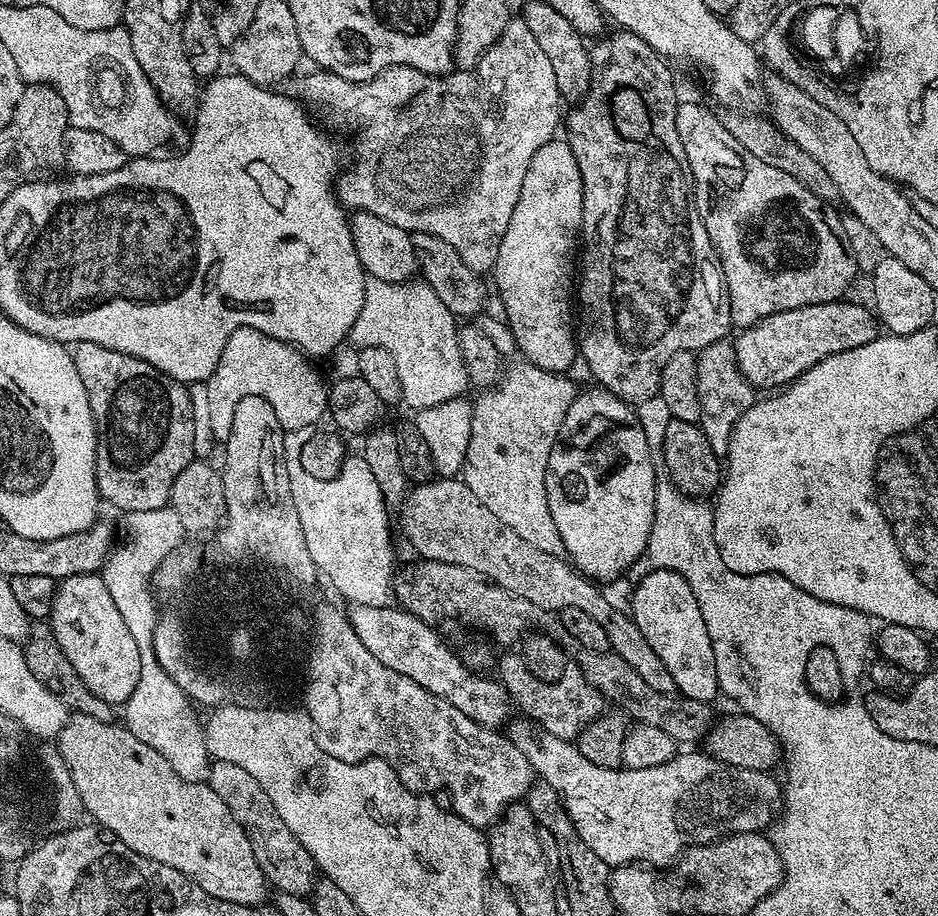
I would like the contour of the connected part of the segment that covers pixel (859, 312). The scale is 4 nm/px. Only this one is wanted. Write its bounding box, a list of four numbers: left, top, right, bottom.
[734,299,878,390]

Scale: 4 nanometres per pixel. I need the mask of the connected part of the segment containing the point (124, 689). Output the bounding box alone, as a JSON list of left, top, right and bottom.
[50,572,142,706]

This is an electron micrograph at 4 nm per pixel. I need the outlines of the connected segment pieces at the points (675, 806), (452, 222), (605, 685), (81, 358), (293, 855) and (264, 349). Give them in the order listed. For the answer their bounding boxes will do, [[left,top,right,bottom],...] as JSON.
[[506,722,782,869],[290,18,562,274],[392,558,712,746],[70,342,194,514],[207,760,318,897],[206,328,328,442]]

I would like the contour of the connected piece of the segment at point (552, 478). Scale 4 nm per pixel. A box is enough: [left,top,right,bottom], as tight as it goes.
[546,386,658,582]

